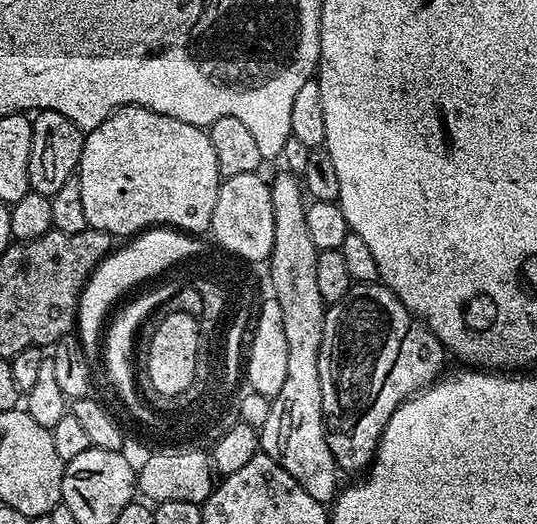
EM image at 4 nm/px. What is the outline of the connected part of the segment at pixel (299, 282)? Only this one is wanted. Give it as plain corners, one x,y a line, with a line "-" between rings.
281,171
269,182
270,194
272,195
272,207
276,215
276,235
272,239
272,251
268,258
268,268
272,271
272,279
268,283
272,290
272,295
280,303
280,316
284,318
284,339
288,343
288,375
284,378
284,387
280,387
280,391
272,398
270,410
268,411
268,419
264,419
264,423
260,426
260,449
261,452
267,453
272,459
276,459
276,463
280,463
280,467
284,467
284,471
288,471
288,475
292,475
296,479
296,483
300,483
300,487
304,487
304,491
308,491
308,495
312,495
312,499
323,503
333,502
334,498
340,492
340,484
338,485
338,475
340,468
338,462
334,458
334,454
328,447
326,442
326,423
322,420
322,396
320,395
320,367
318,360
320,359
320,339
322,338
322,328
324,327
324,315
328,308
325,301
320,295
320,286
316,284
316,259
318,258
319,249
312,243
311,237
308,235
308,219
306,218
307,202
302,201
304,198
304,186
295,174
289,171

